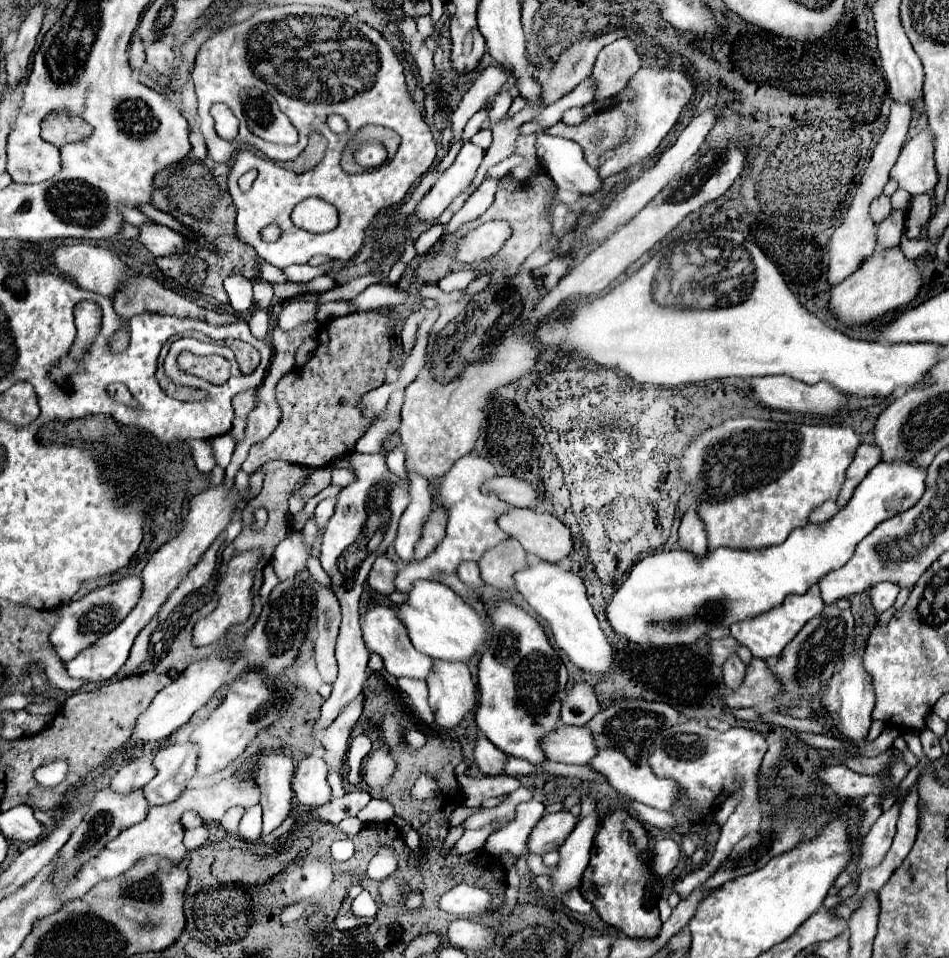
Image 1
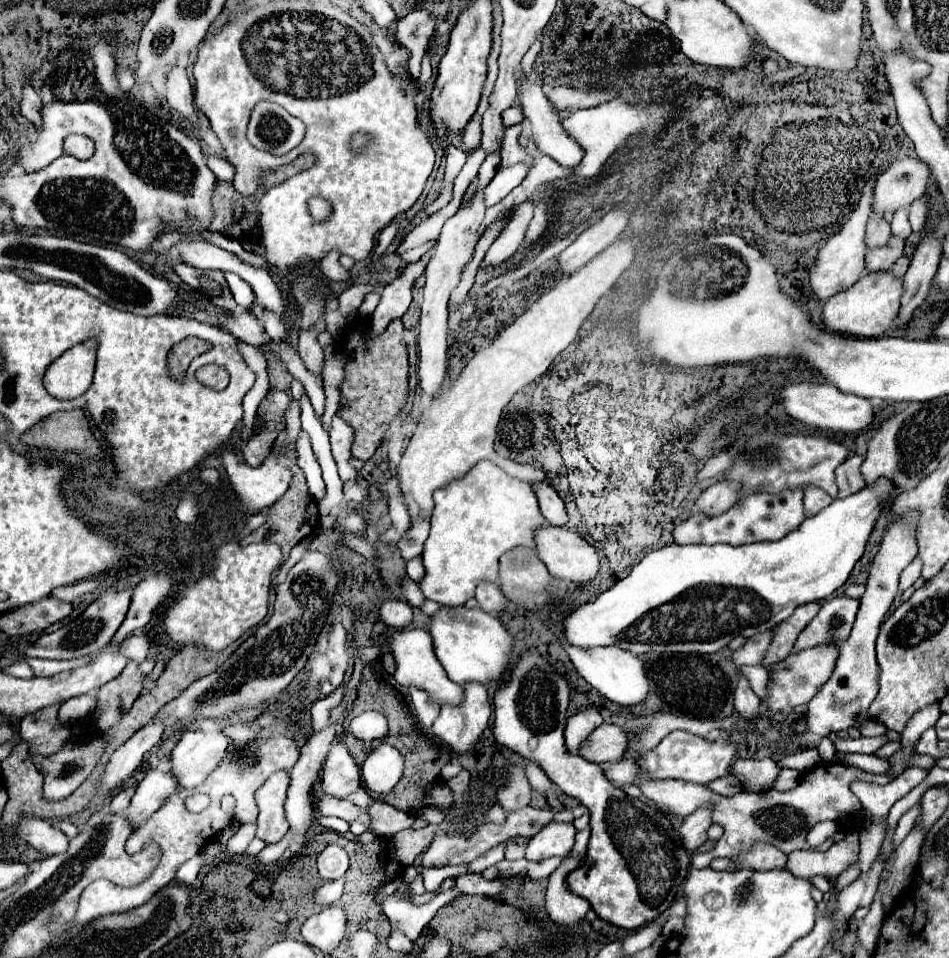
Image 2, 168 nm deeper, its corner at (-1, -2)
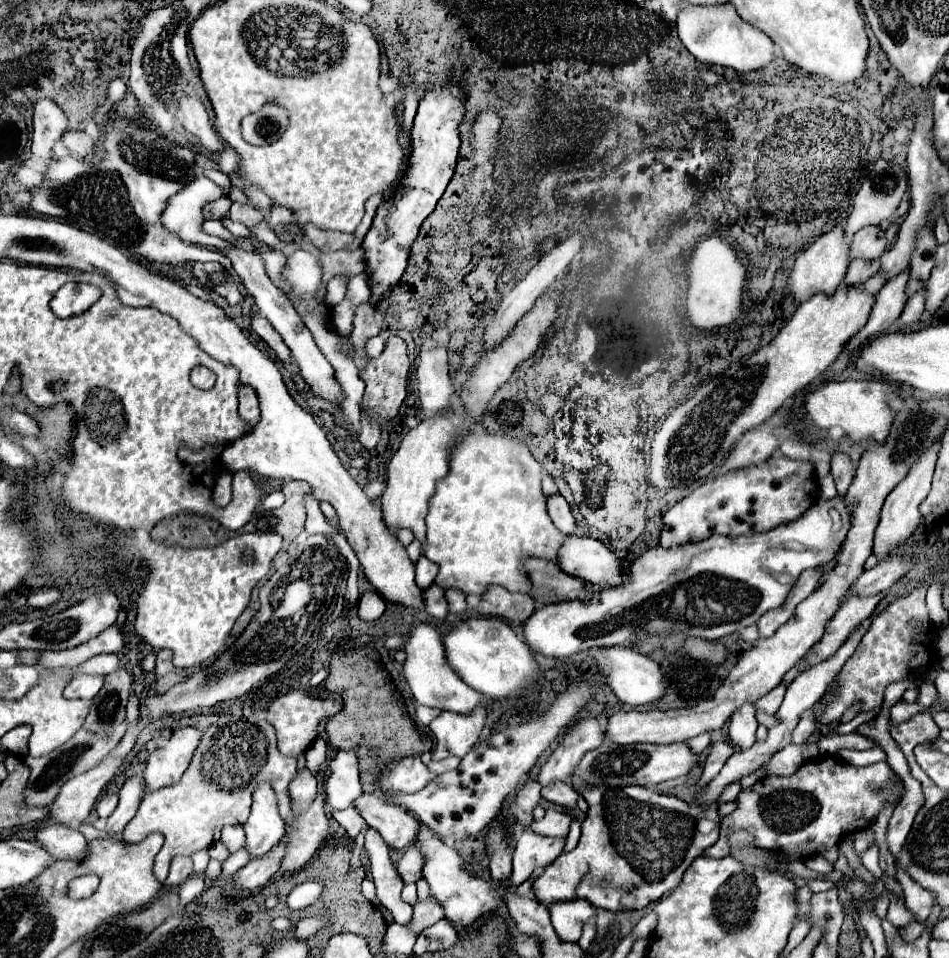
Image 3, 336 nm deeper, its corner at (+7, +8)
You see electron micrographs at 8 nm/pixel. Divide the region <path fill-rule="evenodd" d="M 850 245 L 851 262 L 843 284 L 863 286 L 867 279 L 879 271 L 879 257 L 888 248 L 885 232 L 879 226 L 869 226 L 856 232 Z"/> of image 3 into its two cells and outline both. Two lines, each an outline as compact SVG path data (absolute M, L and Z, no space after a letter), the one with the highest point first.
M869 226L856 232L850 245L851 260L879 258L888 248L885 232L879 226Z
M857 258L851 260L849 267L847 267L843 284L845 286L863 286L867 279L870 279L879 271L879 266L879 258L871 260Z

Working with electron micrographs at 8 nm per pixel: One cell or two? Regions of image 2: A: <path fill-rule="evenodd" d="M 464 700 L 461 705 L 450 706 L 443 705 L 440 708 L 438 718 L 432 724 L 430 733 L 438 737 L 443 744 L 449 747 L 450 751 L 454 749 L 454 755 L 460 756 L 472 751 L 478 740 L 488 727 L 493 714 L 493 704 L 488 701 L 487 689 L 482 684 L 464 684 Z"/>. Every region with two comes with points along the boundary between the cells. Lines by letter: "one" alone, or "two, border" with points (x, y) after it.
A: one

